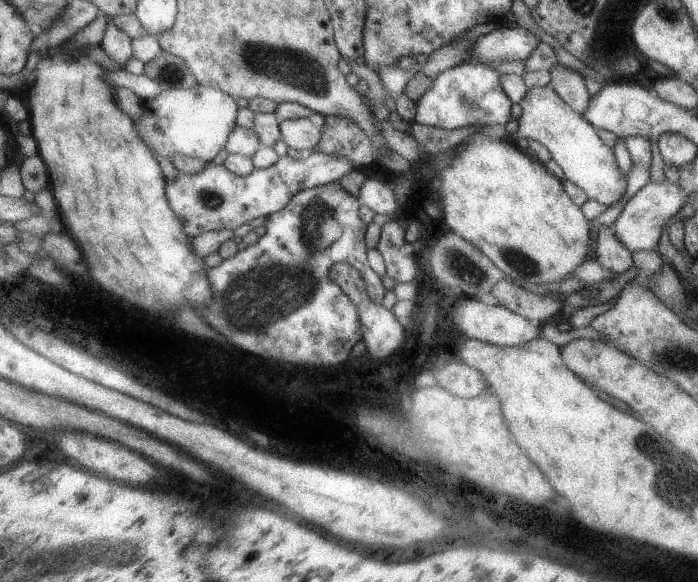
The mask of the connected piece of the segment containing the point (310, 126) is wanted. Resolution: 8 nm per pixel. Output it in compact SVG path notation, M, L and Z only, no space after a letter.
M310 118L283 121L281 130L287 144L305 154L312 153L322 143L323 129Z

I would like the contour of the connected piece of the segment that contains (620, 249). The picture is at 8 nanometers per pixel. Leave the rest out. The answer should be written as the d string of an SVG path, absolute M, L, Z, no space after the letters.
M614 224L600 226L597 241L596 259L601 266L612 272L612 276L617 278L633 266L632 253L618 240Z

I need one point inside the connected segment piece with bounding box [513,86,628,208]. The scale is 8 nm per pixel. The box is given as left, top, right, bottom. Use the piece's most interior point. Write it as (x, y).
(574, 144)

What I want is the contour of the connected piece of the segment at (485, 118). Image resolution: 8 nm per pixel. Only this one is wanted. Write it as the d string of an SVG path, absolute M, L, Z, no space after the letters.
M478 61L463 63L449 70L442 70L432 85L415 102L414 122L444 129L461 129L480 125L506 125L512 121L510 98L500 86L501 74L493 67Z

